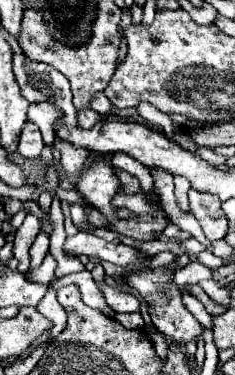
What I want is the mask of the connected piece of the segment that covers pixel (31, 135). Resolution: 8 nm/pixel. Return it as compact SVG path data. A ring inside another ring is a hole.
M26 123L26 127L22 129L20 133L20 145L18 145L18 153L22 157L28 157L28 159L34 159L40 155L40 151L44 149L44 143L42 143L42 135L40 135L40 129L34 125L34 123Z

